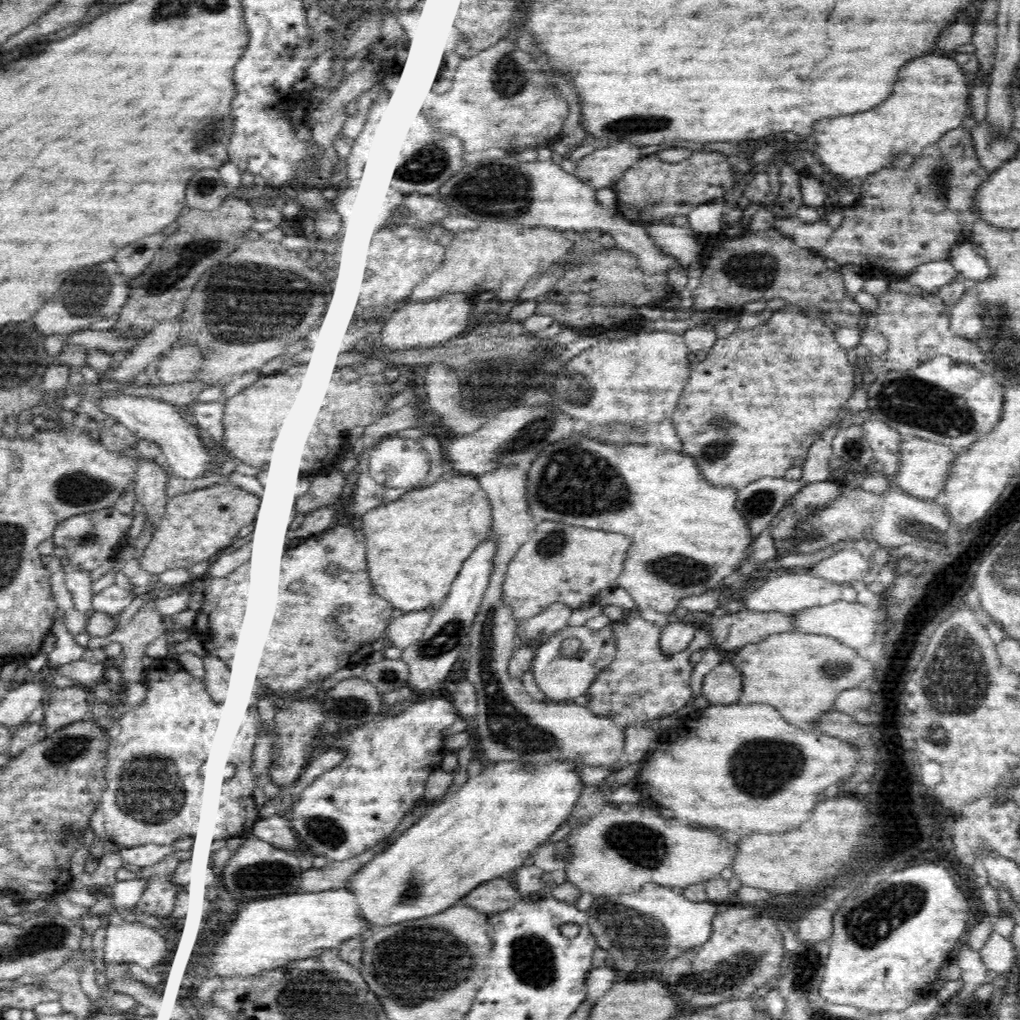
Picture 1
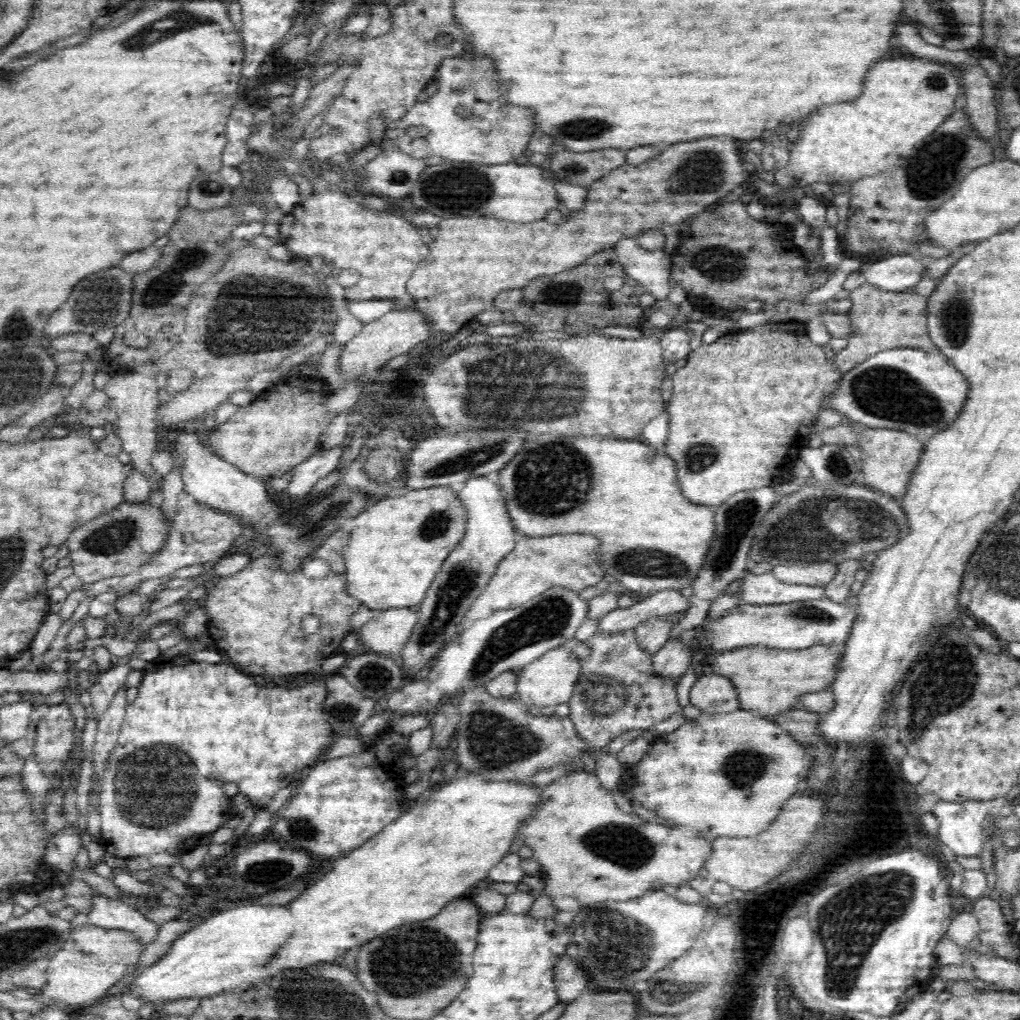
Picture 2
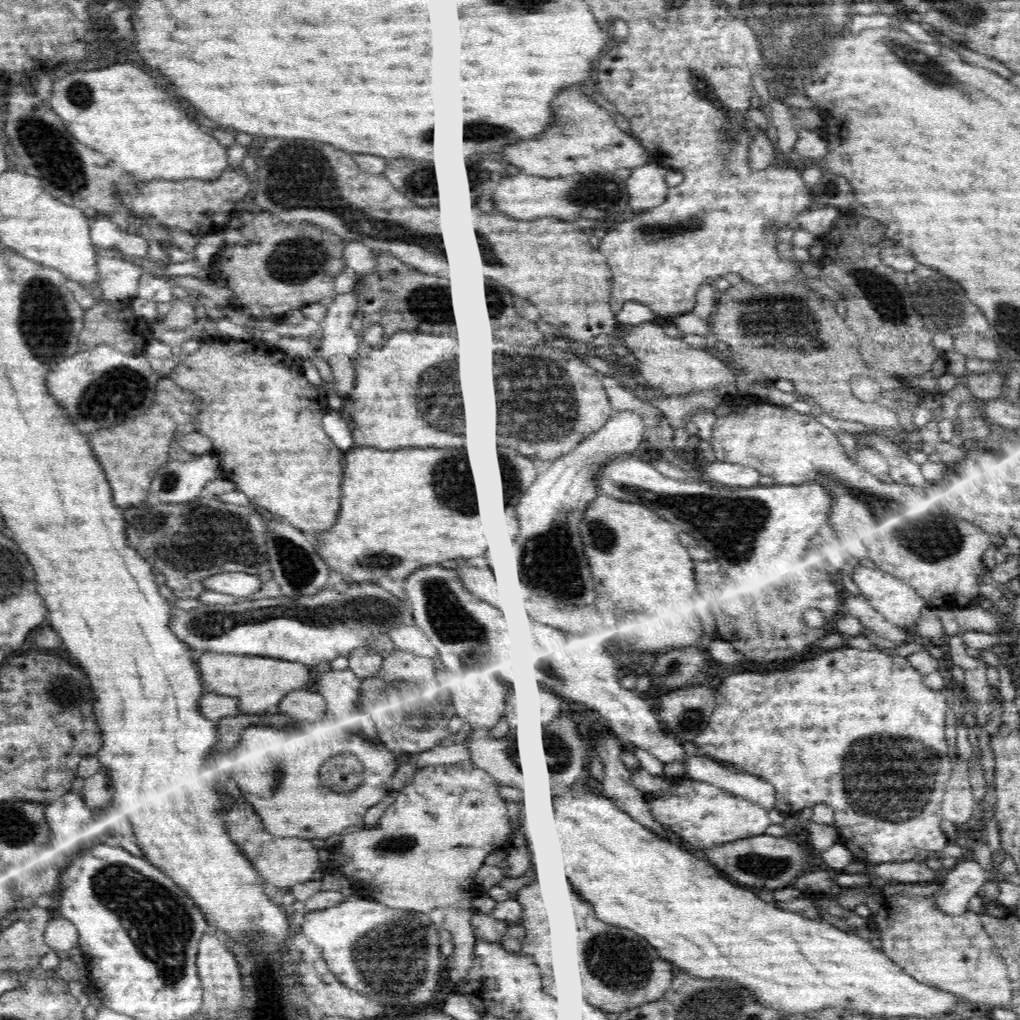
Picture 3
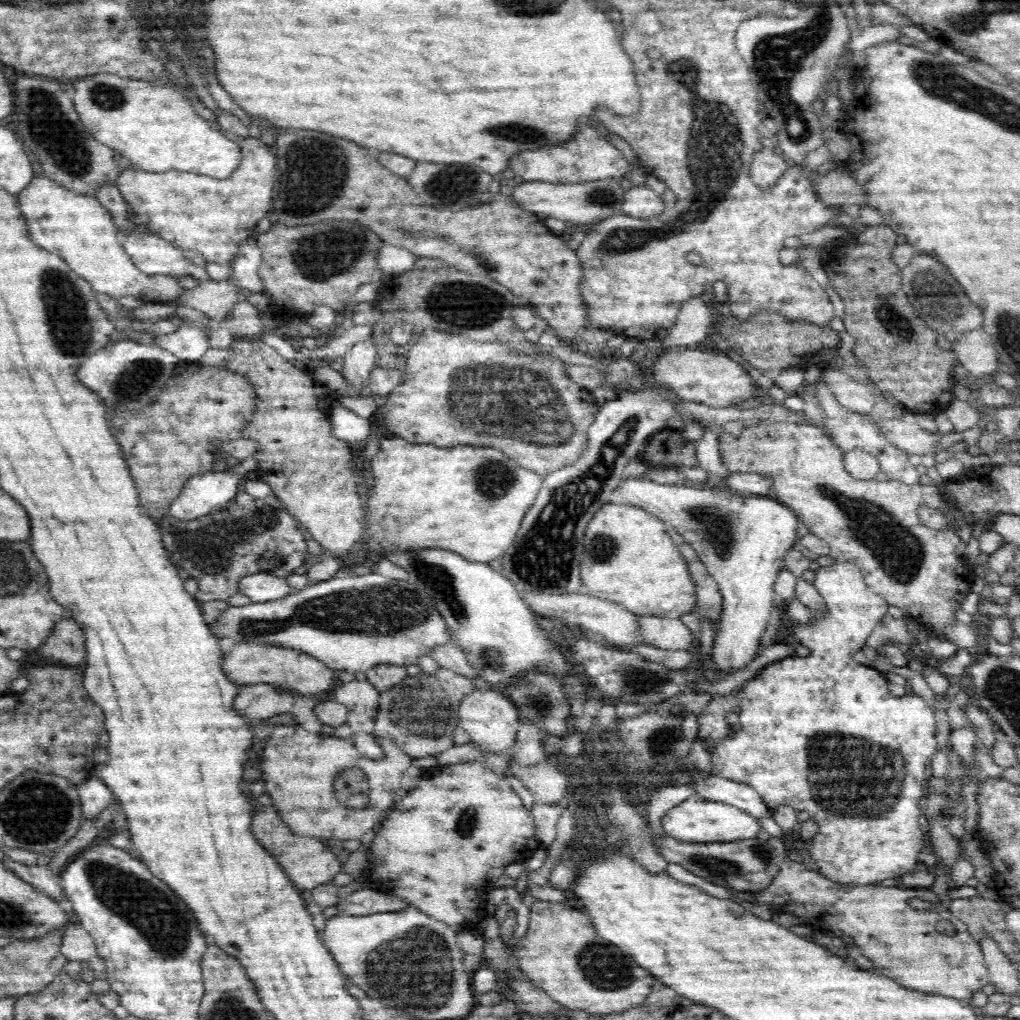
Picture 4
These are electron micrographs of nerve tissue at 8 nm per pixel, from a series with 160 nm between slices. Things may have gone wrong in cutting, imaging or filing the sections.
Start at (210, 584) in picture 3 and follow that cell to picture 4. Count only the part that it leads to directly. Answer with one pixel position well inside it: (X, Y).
(265, 587)

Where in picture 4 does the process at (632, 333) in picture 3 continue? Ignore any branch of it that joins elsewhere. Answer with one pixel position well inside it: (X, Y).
(714, 380)

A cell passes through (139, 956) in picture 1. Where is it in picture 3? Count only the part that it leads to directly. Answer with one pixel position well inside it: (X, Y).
(963, 880)

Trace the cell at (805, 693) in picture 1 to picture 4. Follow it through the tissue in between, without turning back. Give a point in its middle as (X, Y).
(290, 670)

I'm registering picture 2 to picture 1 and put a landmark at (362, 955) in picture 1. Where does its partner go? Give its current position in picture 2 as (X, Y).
(350, 952)

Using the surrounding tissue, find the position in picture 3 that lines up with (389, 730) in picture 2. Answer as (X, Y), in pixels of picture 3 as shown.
(650, 725)

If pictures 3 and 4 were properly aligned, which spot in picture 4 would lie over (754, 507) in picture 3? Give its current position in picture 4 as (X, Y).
(740, 507)

